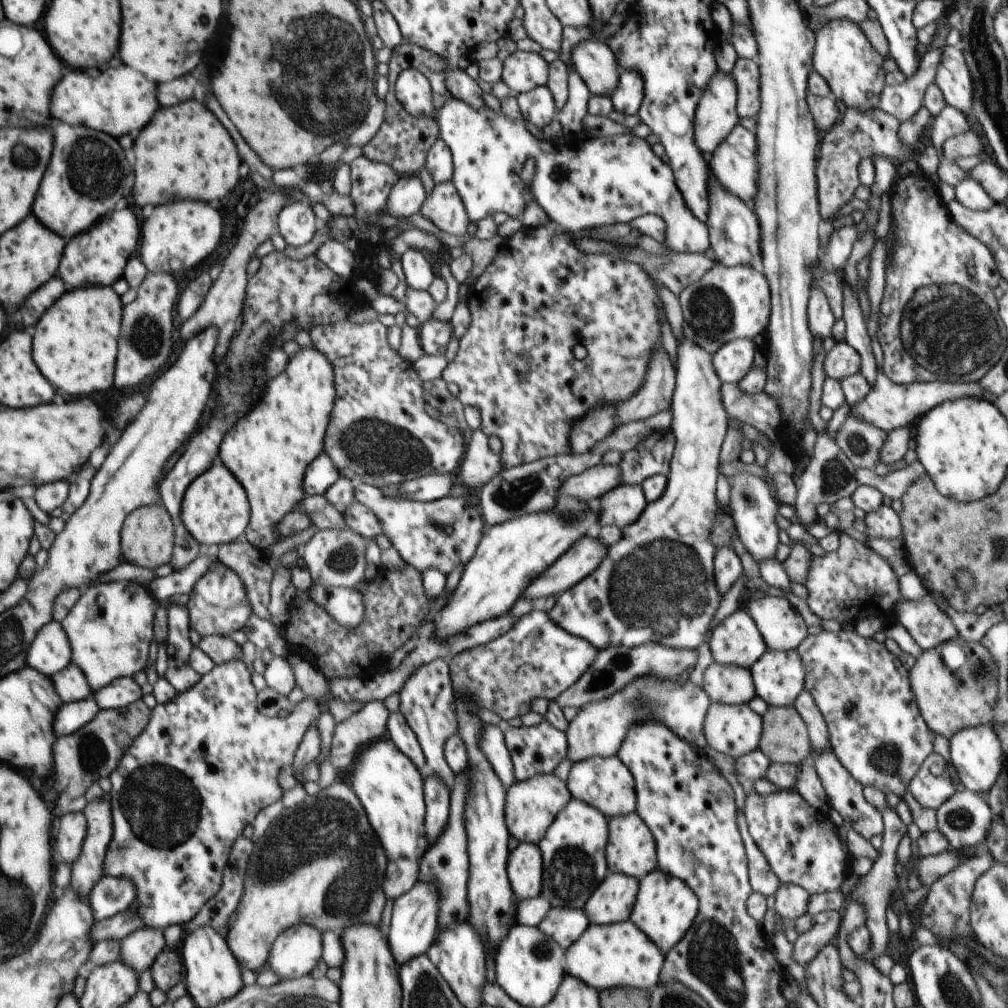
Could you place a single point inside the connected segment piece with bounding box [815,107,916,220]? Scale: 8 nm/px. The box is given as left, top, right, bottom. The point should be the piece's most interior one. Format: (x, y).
(863, 134)

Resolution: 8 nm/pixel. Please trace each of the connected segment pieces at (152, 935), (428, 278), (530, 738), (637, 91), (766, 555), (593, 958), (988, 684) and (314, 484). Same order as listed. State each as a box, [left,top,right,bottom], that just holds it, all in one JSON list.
[[121,926,166,973],[401,250,437,291],[500,720,567,783],[611,71,644,114],[728,474,780,563],[565,919,665,991],[909,636,999,739],[303,451,341,495]]

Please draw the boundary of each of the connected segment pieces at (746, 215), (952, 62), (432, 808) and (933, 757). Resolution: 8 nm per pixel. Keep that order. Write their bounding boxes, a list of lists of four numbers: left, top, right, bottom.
[[706,173,761,267],[935,46,974,118],[423,773,450,844],[908,753,959,808]]

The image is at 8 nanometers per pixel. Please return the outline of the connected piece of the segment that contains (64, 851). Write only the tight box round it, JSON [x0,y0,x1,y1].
[56,812,87,863]

